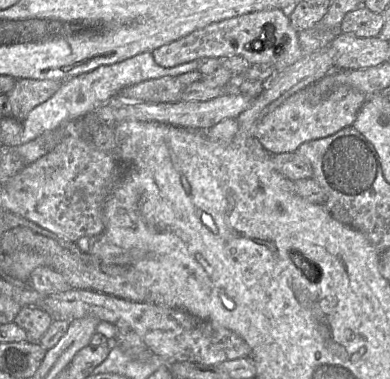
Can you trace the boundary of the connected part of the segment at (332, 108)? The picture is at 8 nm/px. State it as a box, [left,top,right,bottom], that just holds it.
[255,86,367,154]

